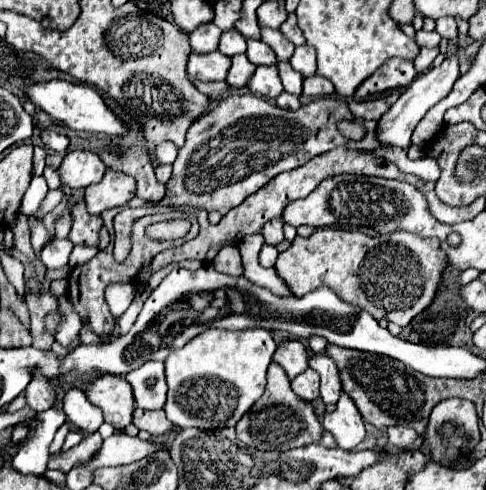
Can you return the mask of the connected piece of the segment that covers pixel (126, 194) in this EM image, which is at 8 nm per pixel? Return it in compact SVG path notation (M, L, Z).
M107 169L105 177L99 183L89 185L85 189L87 209L93 215L101 215L107 209L127 205L135 197L135 189L137 189L137 183L133 177L121 171Z

